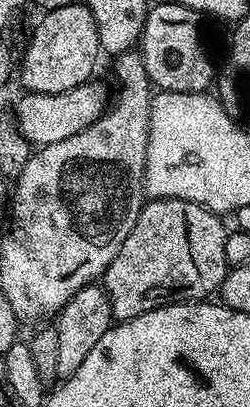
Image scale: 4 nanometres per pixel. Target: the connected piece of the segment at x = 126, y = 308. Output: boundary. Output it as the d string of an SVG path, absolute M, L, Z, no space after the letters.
M148 199L144 203L143 209L139 211L137 222L133 226L133 230L129 234L129 238L125 238L125 242L121 242L121 250L117 250L117 258L113 258L113 262L109 262L106 272L101 277L101 287L107 293L109 302L111 303L111 314L116 321L132 320L141 314L145 314L149 310L161 307L162 304L185 304L188 302L203 302L220 291L223 286L223 280L227 277L229 265L225 258L225 238L227 237L228 225L222 224L220 217L214 212L210 212L208 208L203 208L199 204L194 204L188 200L153 200Z

